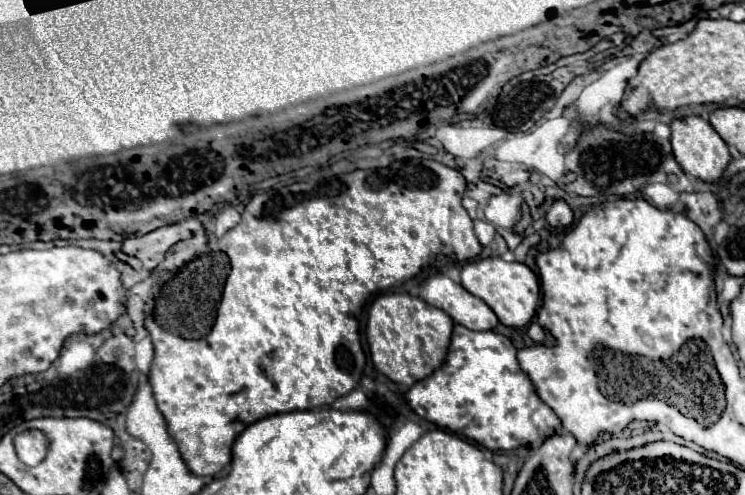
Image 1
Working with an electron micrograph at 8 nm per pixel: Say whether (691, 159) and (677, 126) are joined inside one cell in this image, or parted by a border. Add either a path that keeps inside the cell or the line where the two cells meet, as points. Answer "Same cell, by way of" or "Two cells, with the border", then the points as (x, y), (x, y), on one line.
Same cell, by way of (676, 144)

